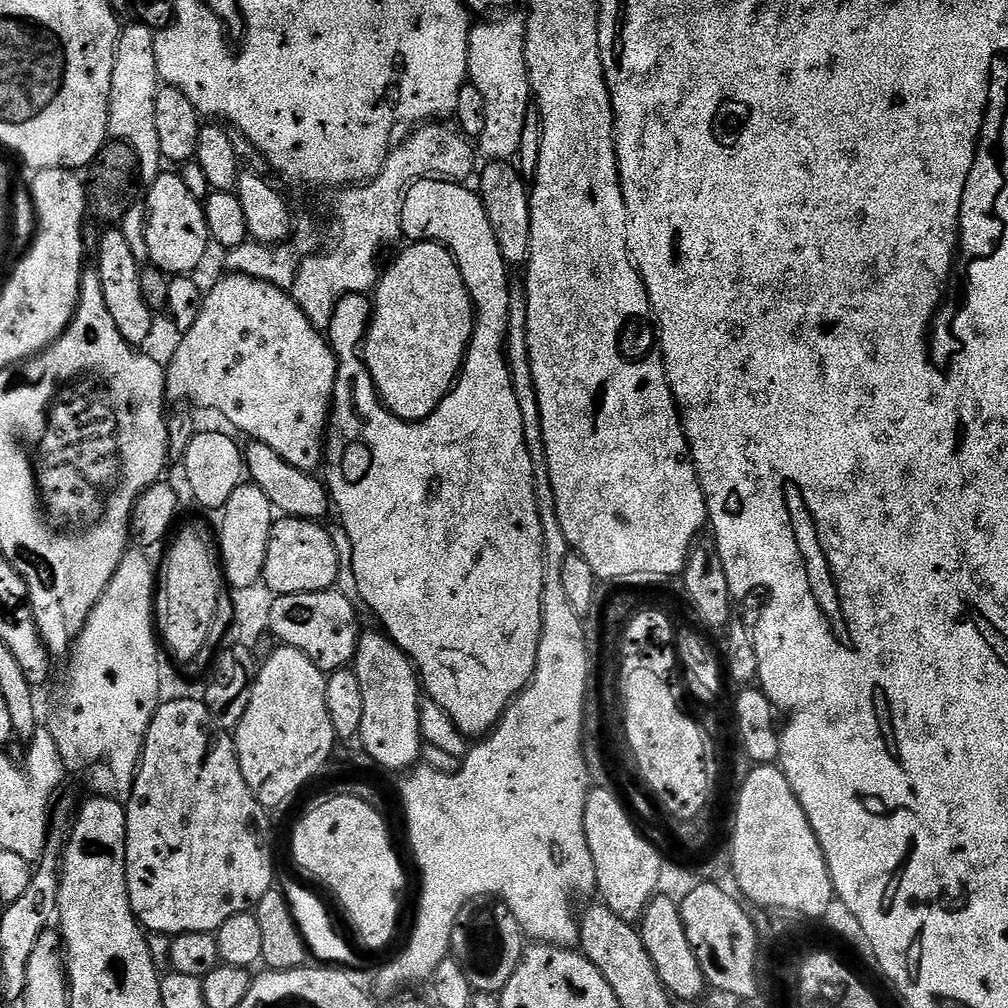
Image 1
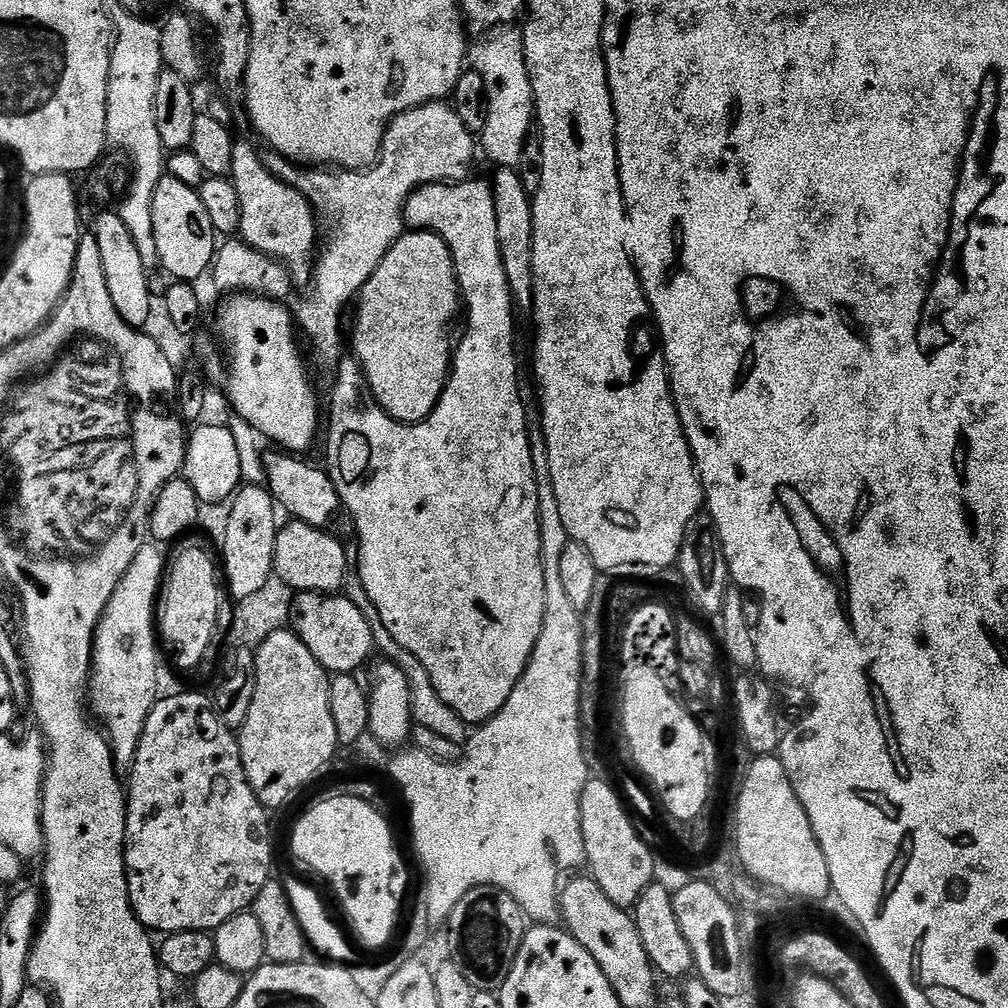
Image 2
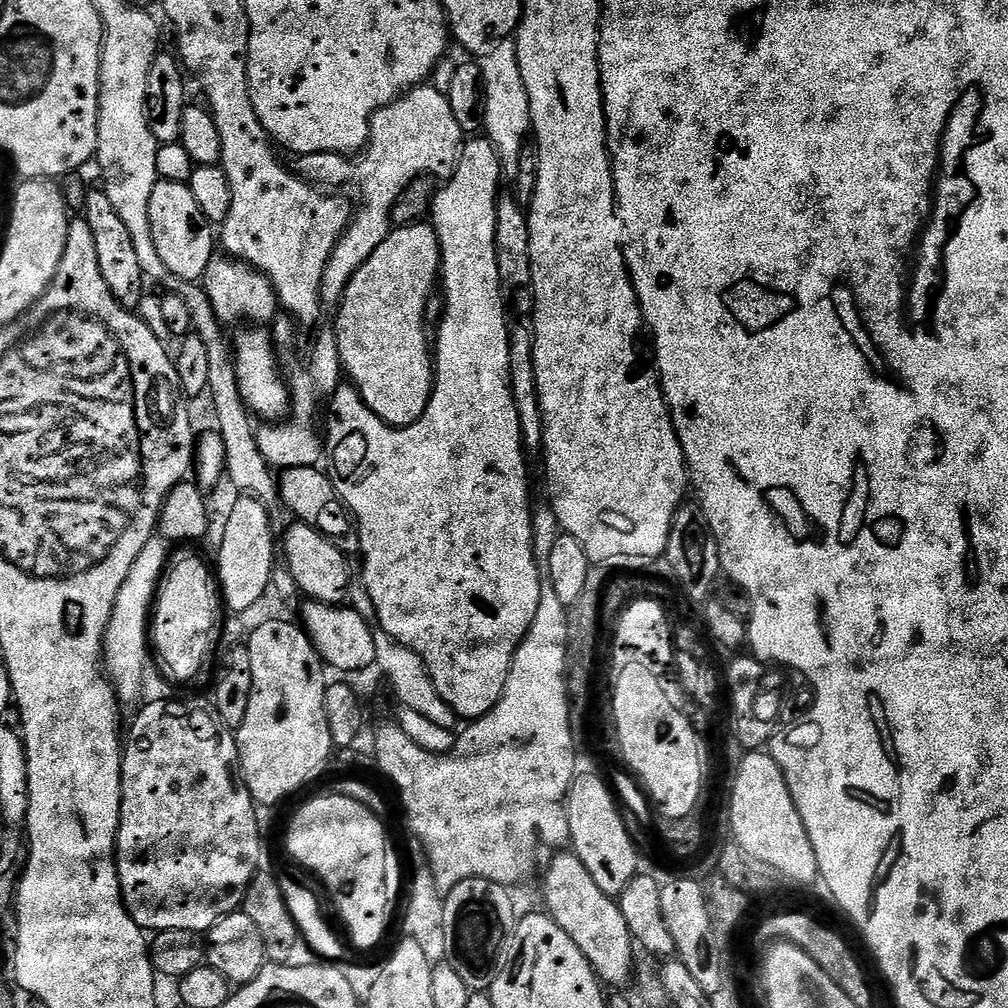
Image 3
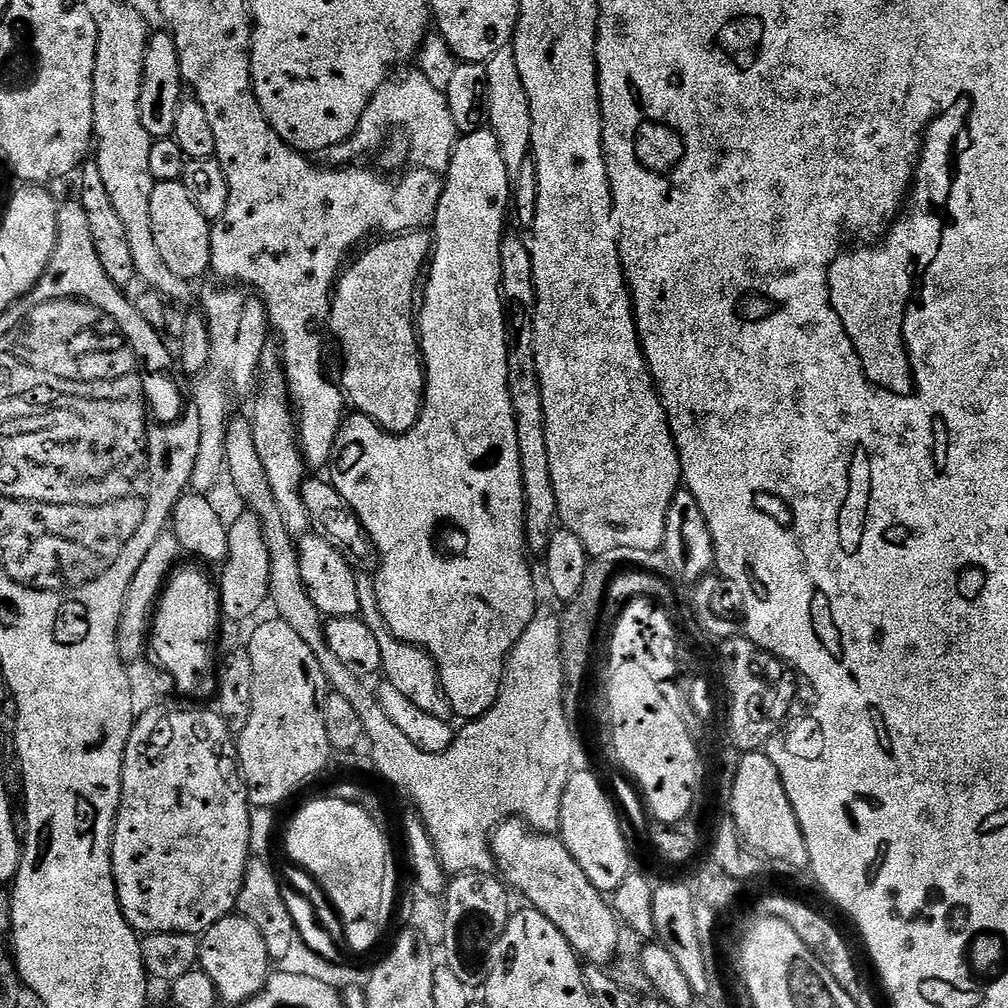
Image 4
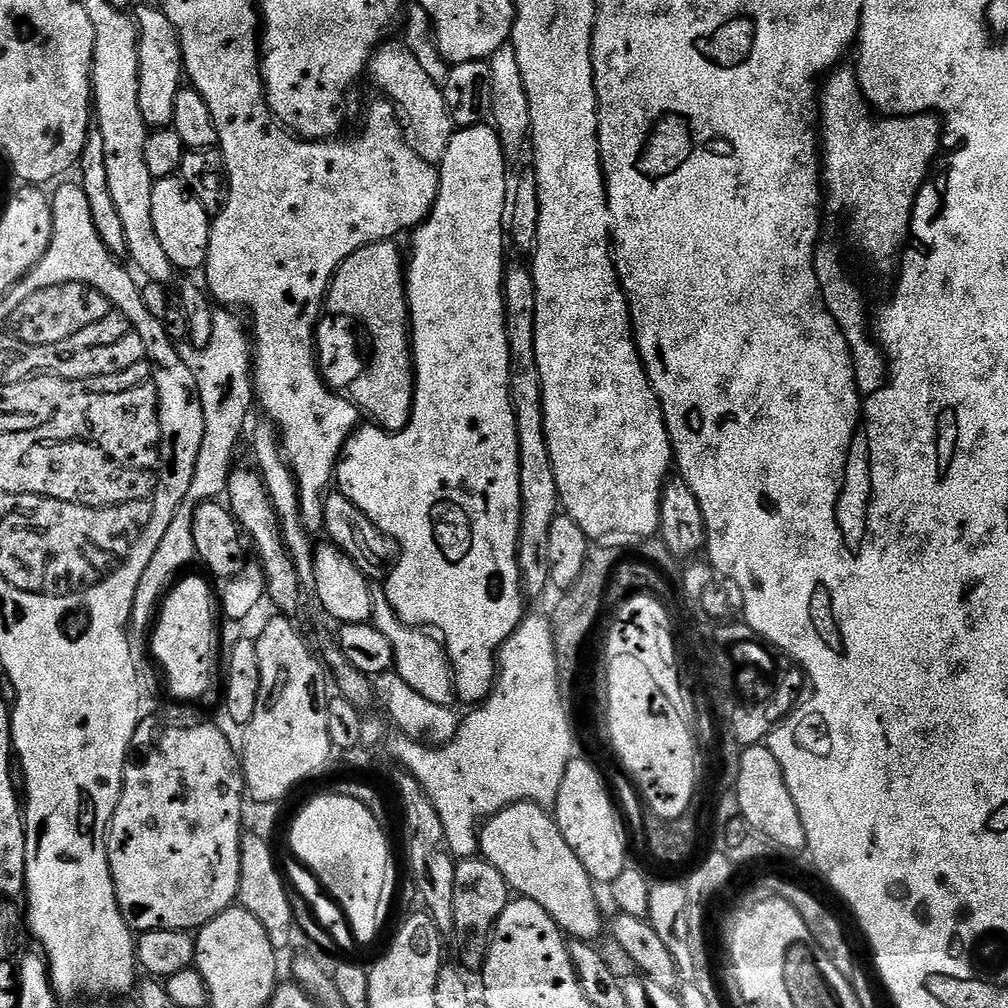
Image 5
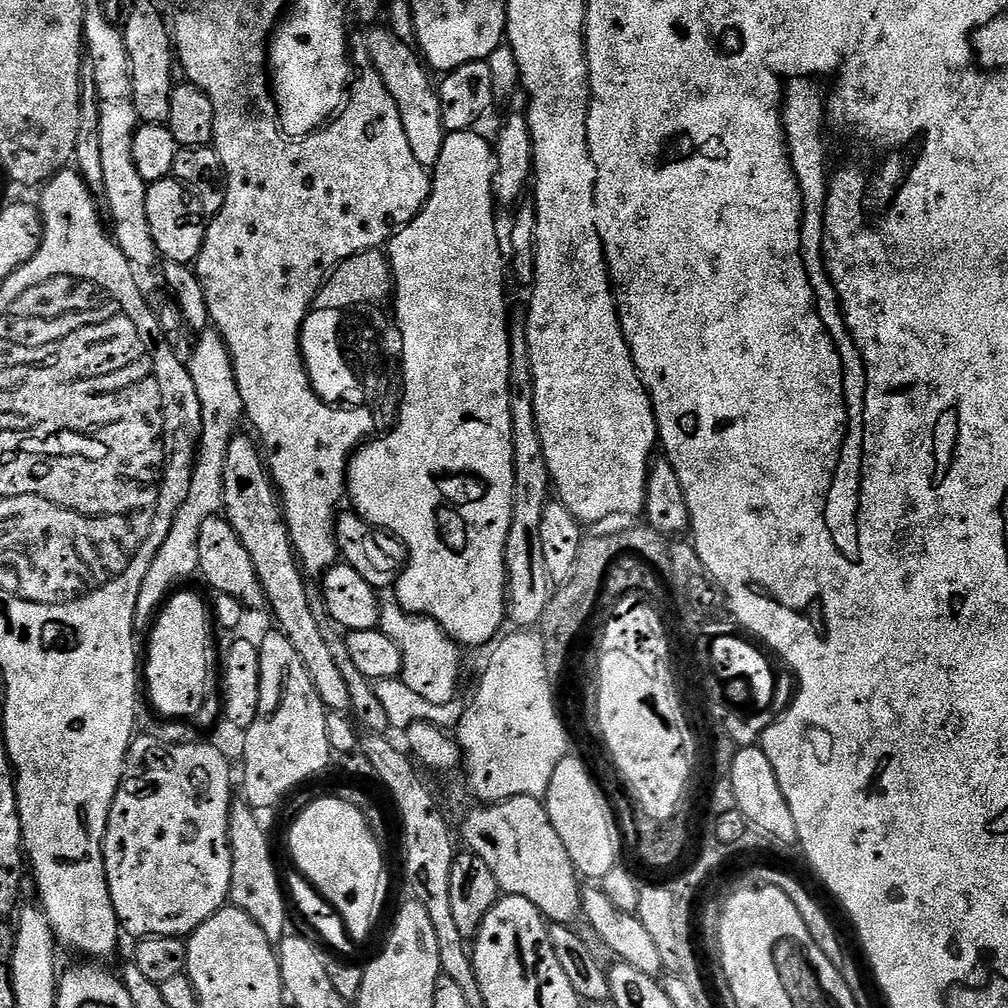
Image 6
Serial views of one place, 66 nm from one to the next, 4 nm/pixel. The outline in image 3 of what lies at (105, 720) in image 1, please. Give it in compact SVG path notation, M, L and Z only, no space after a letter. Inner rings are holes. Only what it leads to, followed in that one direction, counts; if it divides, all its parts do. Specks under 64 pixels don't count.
M154 538L142 546L142 554L138 554L134 566L130 566L126 582L122 582L122 590L118 590L116 605L104 635L102 664L117 697L125 705L139 701L143 694L143 671L150 664L150 617L161 579L168 567L169 555L169 541L163 538Z

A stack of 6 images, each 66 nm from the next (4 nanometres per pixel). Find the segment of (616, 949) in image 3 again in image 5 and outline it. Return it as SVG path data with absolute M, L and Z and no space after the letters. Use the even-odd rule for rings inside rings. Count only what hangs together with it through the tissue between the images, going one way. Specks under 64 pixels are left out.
M525 802L512 804L498 814L494 814L489 820L484 821L478 833L479 855L492 864L494 870L502 874L502 878L506 878L508 887L513 893L519 894L525 900L538 902L538 906L542 906L542 910L546 910L550 918L554 918L561 932L577 940L595 941L601 935L599 932L603 928L605 931L606 920L604 924L603 918L600 917L600 904L596 901L597 889L594 887L594 881L582 866L578 854L570 850L555 819L544 812L547 811L541 805Z

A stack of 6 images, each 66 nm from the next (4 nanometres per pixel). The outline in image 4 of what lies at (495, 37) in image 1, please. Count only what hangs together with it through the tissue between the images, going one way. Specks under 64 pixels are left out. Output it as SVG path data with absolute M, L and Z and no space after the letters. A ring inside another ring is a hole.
M508 45L487 61L488 126L498 138L509 181L516 181L531 151L532 119L529 98L518 71L515 47Z

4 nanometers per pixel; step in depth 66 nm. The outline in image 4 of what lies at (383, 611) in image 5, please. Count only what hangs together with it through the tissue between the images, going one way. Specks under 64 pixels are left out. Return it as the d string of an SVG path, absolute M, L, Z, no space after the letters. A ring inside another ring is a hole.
M360 570L356 573L358 582L358 604L360 606L359 619L374 633L374 639L378 642L378 650L382 650L382 676L385 681L394 684L395 689L405 698L410 698L414 705L432 714L435 718L451 721L454 713L450 702L444 693L444 687L440 685L440 675L436 669L436 663L432 656L423 648L414 644L402 642L386 626L386 618L382 618L382 606L378 606L378 594L376 593L376 582L373 573L368 570Z

